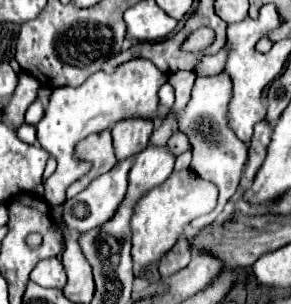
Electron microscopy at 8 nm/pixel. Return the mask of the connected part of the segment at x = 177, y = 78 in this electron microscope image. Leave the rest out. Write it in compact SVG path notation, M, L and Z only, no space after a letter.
M176 72L168 78L168 82L174 86L176 90L176 102L172 106L174 112L180 112L188 100L190 100L190 92L192 92L192 84L194 84L194 78L196 74L194 72Z

